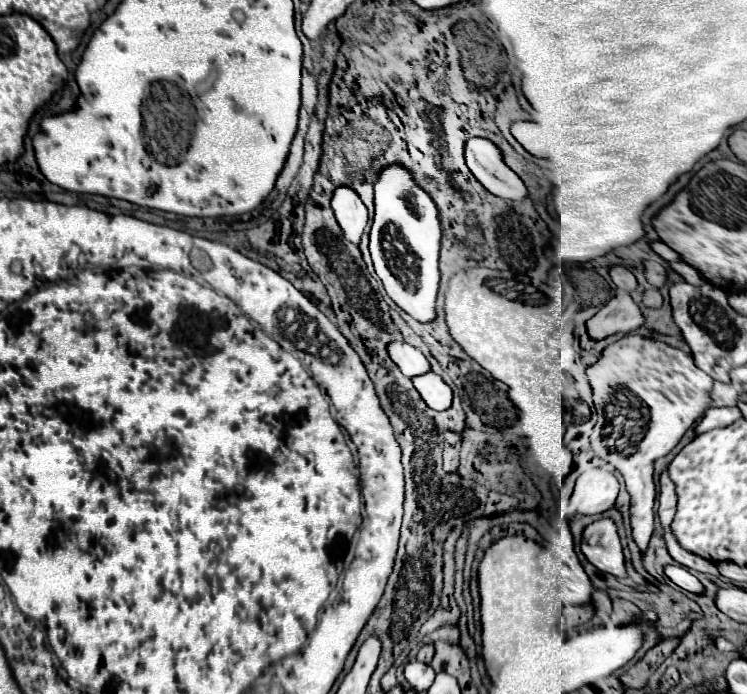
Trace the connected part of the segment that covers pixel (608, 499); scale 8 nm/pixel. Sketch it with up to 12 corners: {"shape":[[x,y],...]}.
{"shape":[[611,472],[577,478],[567,510],[601,514],[613,508],[619,482]]}

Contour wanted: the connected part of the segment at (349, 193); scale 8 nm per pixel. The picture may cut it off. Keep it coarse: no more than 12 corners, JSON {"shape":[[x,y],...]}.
{"shape":[[349,186],[331,198],[345,238],[359,242],[367,224],[367,206]]}

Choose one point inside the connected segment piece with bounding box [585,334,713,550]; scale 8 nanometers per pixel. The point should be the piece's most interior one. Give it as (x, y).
(665, 378)

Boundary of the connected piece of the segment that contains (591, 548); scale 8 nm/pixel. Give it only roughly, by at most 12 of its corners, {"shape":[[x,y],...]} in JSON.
{"shape":[[613,520],[583,530],[581,552],[601,572],[627,578]]}

